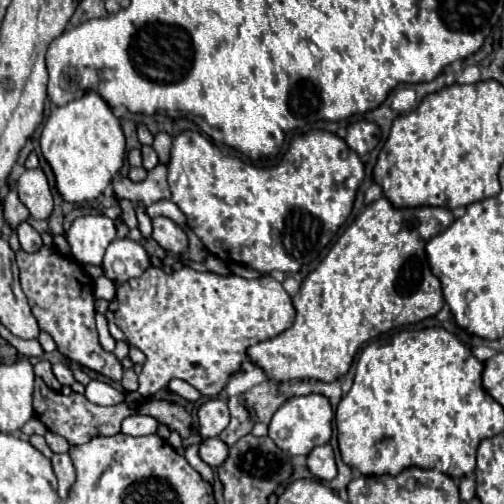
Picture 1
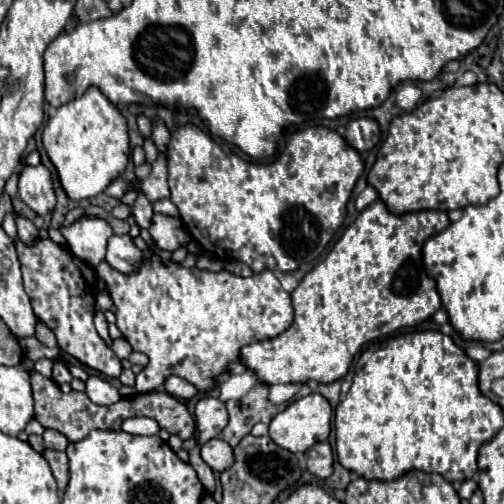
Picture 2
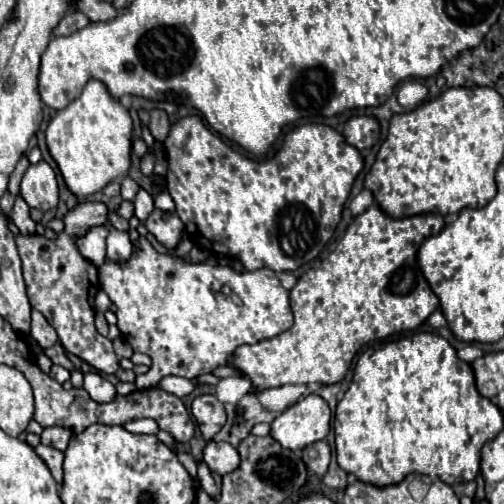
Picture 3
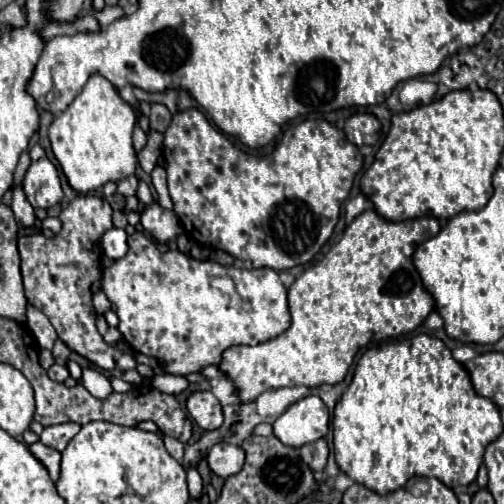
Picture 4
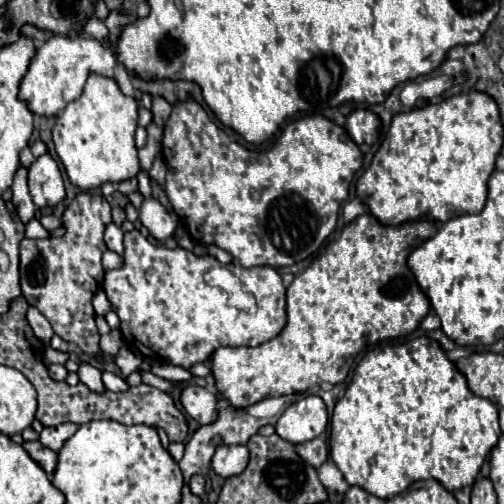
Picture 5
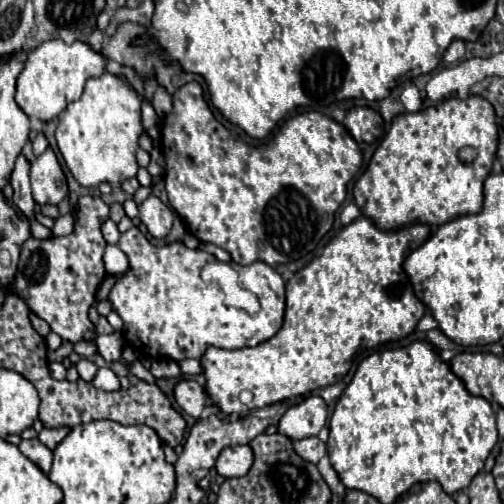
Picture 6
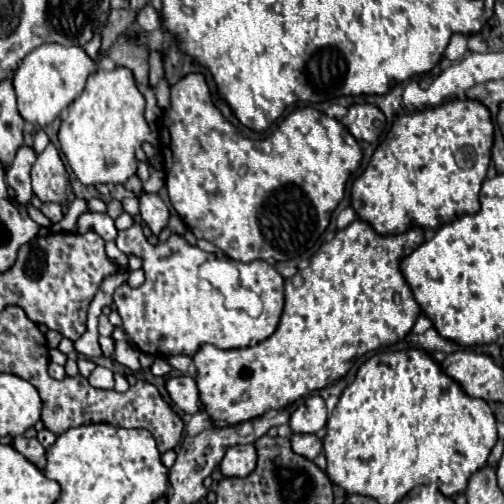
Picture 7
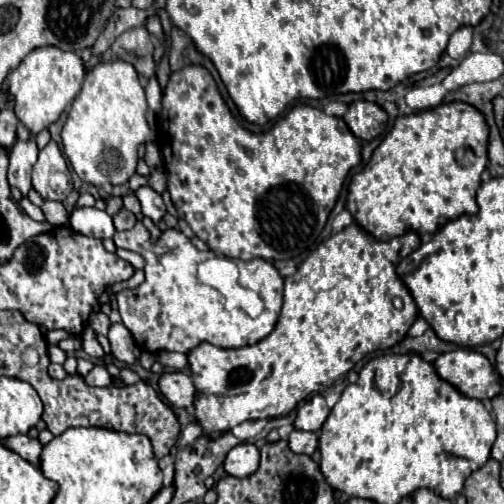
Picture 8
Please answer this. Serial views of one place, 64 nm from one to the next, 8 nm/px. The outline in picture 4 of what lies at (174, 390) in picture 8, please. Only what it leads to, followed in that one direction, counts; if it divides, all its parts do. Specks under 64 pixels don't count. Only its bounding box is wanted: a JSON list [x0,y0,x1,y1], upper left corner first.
[186,392,224,432]

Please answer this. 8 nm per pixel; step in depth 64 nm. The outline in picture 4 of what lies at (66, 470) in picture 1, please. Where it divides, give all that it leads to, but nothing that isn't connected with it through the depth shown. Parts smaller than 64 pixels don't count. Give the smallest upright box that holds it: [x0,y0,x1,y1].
[30,442,60,482]

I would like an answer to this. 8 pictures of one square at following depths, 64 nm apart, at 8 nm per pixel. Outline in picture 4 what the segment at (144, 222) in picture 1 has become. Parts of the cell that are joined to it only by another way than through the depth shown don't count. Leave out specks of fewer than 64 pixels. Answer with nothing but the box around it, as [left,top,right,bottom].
[136,182,154,212]

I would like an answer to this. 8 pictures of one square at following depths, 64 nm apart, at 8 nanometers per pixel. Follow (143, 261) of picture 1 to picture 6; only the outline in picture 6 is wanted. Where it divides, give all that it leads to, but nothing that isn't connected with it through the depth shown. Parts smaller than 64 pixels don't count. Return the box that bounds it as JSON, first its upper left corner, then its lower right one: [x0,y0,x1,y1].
[102,220,120,244]

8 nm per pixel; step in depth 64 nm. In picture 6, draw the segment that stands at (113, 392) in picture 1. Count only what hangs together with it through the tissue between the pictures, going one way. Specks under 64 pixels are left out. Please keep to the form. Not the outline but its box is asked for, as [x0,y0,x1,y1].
[76,358,98,384]

